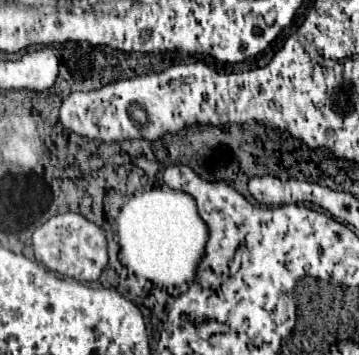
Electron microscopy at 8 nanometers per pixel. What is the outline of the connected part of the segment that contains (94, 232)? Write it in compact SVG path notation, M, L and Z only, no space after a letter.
M75 212L53 216L45 224L41 224L33 232L33 250L35 250L35 258L41 264L45 264L49 270L75 278L79 282L97 280L99 274L103 272L103 268L107 266L105 232Z

